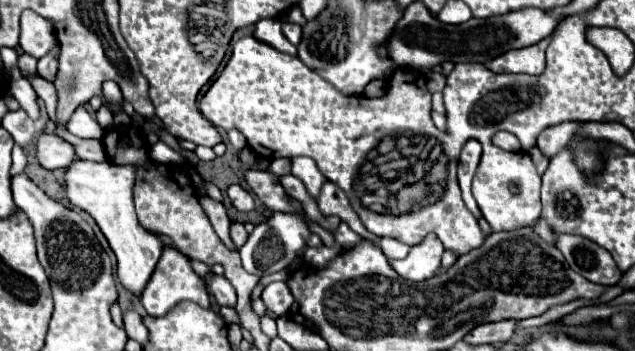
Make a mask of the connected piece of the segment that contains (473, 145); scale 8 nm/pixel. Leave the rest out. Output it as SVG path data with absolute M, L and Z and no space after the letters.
M468 140L466 146L462 148L460 162L458 162L458 182L460 182L462 199L466 202L468 210L476 218L482 218L482 212L480 212L480 208L478 208L472 192L470 192L470 184L472 184L474 172L478 168L478 162L480 162L480 144L476 140Z

